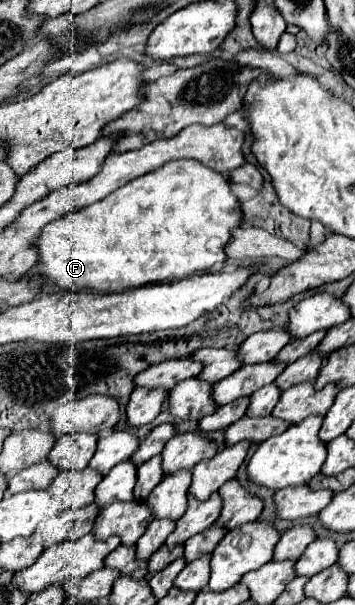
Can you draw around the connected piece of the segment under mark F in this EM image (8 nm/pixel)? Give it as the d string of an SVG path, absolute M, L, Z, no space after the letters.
M196 159L170 161L158 171L132 179L102 201L48 223L38 239L38 273L54 279L68 291L96 289L98 293L114 293L146 283L182 279L194 271L210 271L214 265L224 265L228 259L224 247L230 241L232 229L242 223L240 201L230 185L226 175L208 169Z

